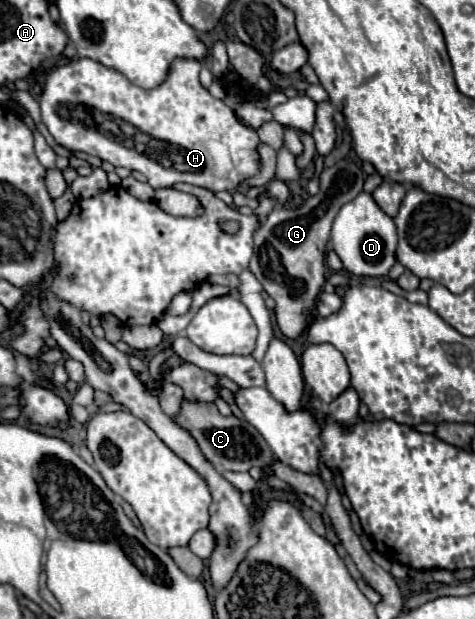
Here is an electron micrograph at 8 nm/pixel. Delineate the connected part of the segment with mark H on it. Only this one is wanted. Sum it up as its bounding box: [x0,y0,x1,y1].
[39,59,258,191]

